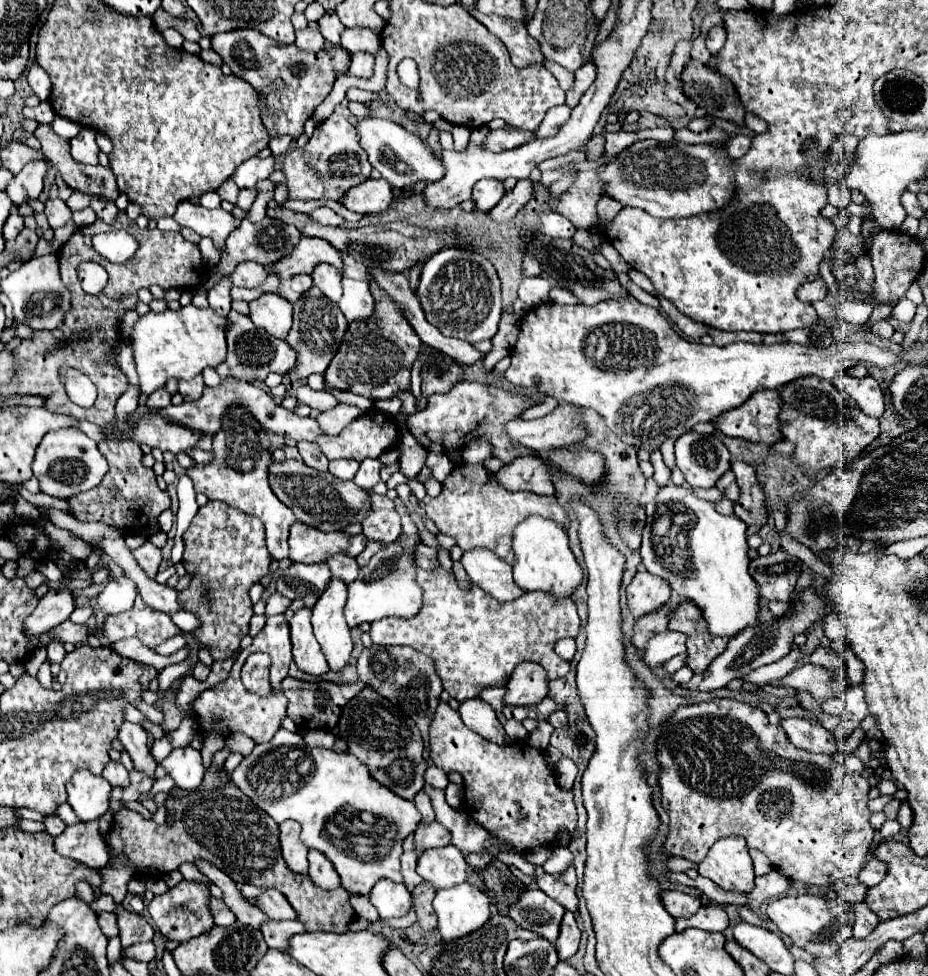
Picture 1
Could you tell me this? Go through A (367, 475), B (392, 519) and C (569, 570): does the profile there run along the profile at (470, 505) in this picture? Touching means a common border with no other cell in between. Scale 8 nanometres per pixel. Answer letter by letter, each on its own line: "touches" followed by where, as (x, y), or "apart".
A: apart
B: apart
C: touches (523, 520)

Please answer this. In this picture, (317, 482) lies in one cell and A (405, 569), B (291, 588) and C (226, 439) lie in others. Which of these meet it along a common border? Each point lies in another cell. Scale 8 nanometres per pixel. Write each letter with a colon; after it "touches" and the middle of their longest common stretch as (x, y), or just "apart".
A: apart
B: apart
C: touches (276, 495)

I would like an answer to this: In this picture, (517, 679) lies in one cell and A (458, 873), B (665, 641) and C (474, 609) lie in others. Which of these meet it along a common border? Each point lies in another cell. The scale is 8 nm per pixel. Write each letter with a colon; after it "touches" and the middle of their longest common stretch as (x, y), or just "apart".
A: apart
B: apart
C: touches (522, 663)

